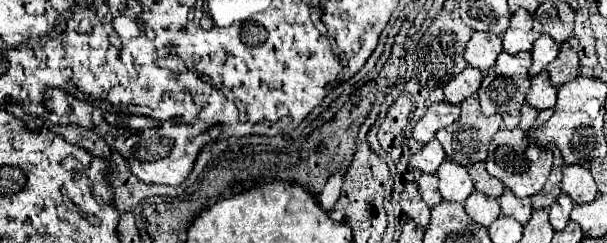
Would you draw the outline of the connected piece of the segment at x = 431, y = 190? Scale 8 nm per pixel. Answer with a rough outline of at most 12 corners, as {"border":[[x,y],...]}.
{"border":[[422,174],[418,190],[422,200],[434,208],[442,196],[438,176]]}

